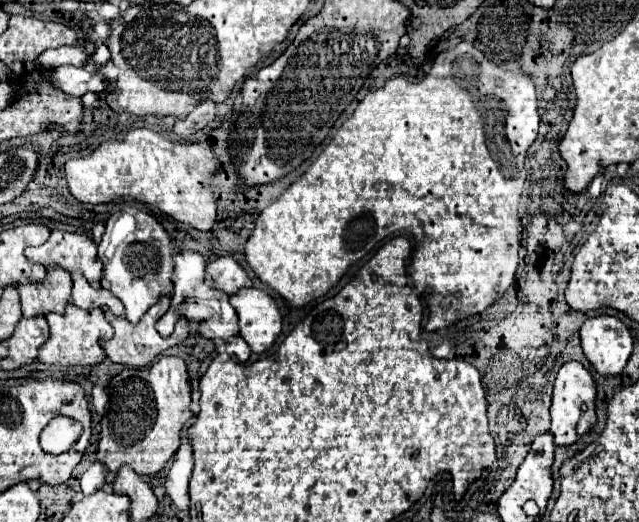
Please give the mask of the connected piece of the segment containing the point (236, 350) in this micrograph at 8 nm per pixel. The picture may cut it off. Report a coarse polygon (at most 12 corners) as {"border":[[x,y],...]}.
{"border":[[241,336],[227,340],[229,356],[247,362],[251,348]]}

